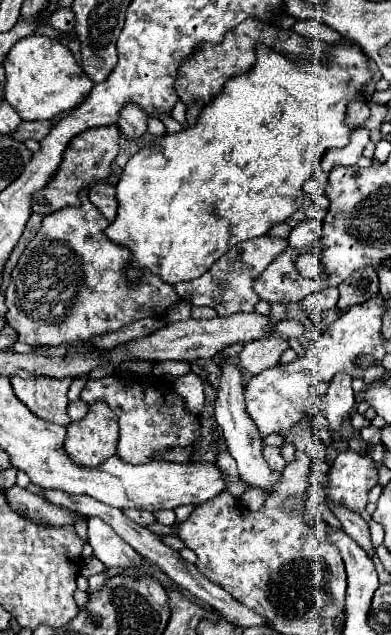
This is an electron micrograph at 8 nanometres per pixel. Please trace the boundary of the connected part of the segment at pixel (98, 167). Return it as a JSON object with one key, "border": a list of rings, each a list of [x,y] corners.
{"border":[[[116,125],[112,127],[96,127],[96,129],[88,129],[80,135],[76,135],[64,155],[62,155],[62,161],[56,169],[56,173],[52,175],[52,181],[40,189],[40,191],[34,191],[32,193],[32,211],[46,217],[58,209],[64,209],[68,205],[78,205],[78,191],[96,183],[96,181],[102,181],[102,179],[108,179],[110,175],[110,165],[112,161],[116,159],[118,155],[118,139],[120,139],[120,131]]]}

